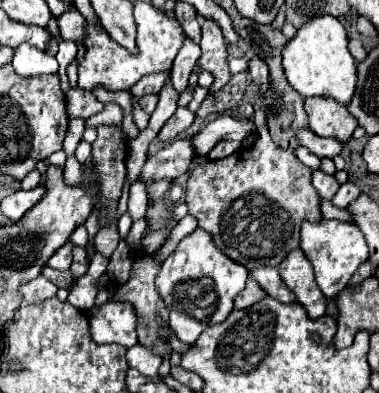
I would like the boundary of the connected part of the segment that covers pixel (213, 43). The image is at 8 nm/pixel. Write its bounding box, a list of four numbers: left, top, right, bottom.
[198,20,230,90]

